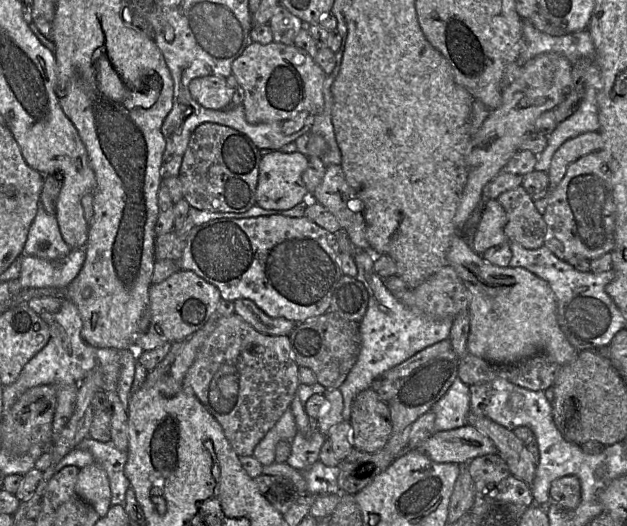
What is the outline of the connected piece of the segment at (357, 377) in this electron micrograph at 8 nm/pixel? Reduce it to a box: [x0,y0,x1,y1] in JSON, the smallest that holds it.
[339,250,454,421]

